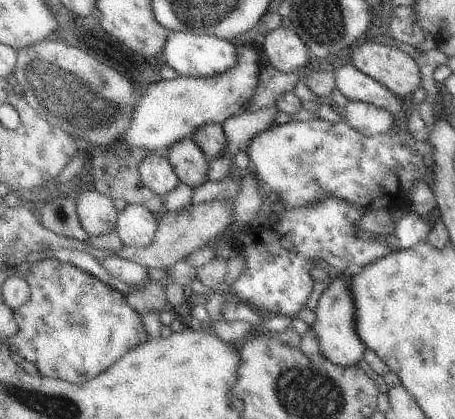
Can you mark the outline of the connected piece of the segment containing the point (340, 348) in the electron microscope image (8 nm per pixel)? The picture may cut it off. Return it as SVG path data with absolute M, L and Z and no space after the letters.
M352 275L337 277L323 291L315 310L316 322L314 325L310 325L310 328L318 336L320 353L332 363L342 367L357 364L360 359L363 359L363 353L368 348L357 334L357 313L355 312L356 306L353 291L350 287L351 277Z

